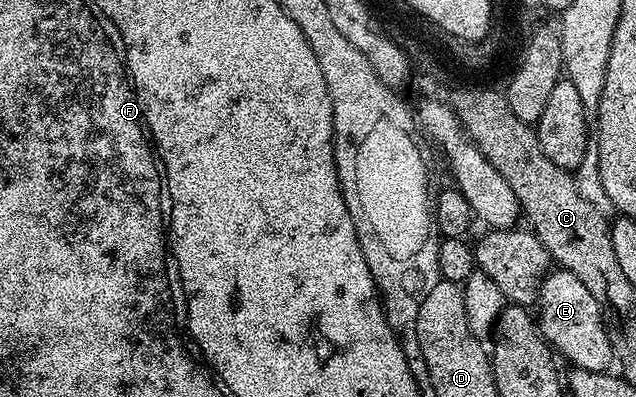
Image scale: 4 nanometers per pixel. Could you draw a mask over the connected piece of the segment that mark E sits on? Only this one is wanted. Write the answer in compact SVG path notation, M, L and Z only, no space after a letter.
M558 267L546 274L538 291L536 324L546 344L561 360L563 357L571 361L569 364L573 368L593 373L604 373L611 368L610 360L613 362L616 354L610 345L611 330L606 330L602 316L602 304L592 299L592 291L588 291L572 271Z

